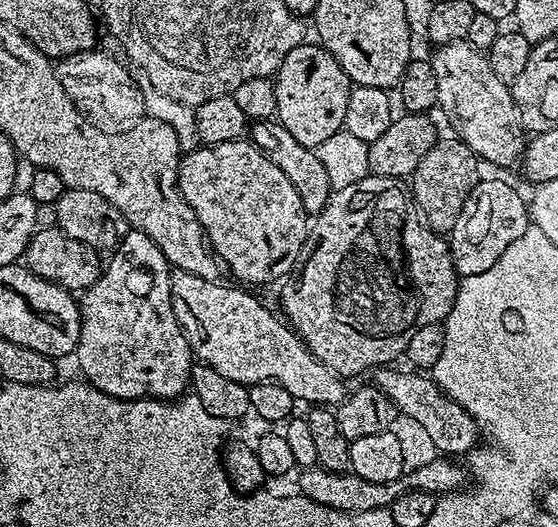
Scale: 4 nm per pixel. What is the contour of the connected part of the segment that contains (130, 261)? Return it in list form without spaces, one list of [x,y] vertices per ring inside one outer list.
[[[130,229],[119,240],[117,249],[113,250],[111,261],[105,262],[100,279],[92,287],[84,290],[80,297],[82,326],[76,350],[78,365],[82,368],[81,376],[89,384],[96,386],[113,397],[135,401],[141,397],[153,397],[160,401],[177,399],[187,392],[190,385],[190,370],[196,364],[194,353],[186,338],[186,333],[178,325],[172,311],[172,283],[170,274],[172,266],[139,229]]]

